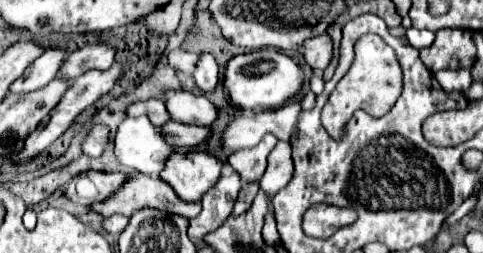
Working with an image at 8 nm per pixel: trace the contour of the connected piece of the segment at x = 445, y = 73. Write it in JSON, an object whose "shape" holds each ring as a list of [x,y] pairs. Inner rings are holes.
{"shape":[[[440,70],[440,72],[434,72],[434,76],[446,92],[456,90],[456,70]]]}

